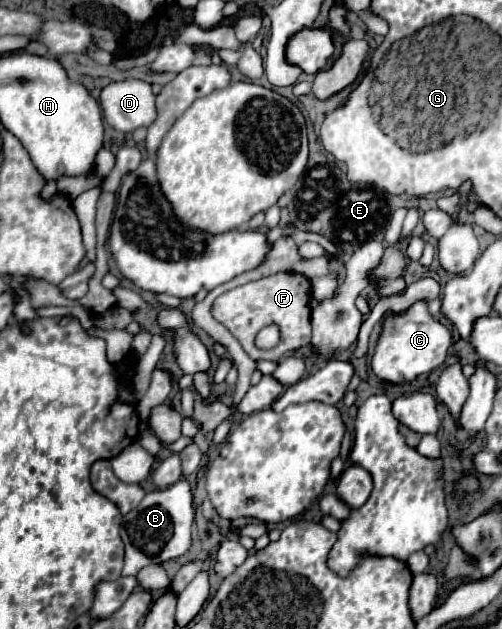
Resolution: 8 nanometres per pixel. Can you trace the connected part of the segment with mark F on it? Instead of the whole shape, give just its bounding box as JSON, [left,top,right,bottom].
[211,271,311,363]

